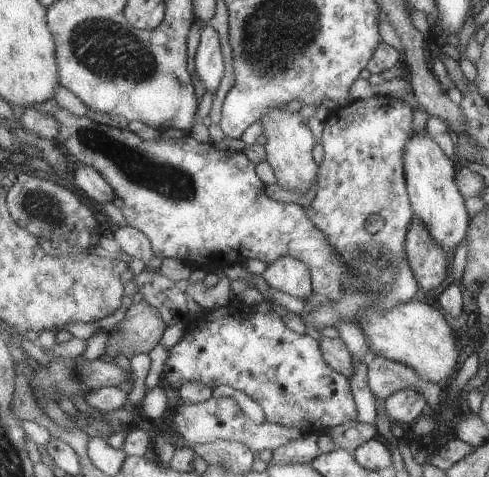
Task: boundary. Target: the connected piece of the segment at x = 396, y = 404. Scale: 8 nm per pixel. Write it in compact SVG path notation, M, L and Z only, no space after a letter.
M412 389L397 390L384 401L388 418L397 424L410 422L427 410L424 395Z

